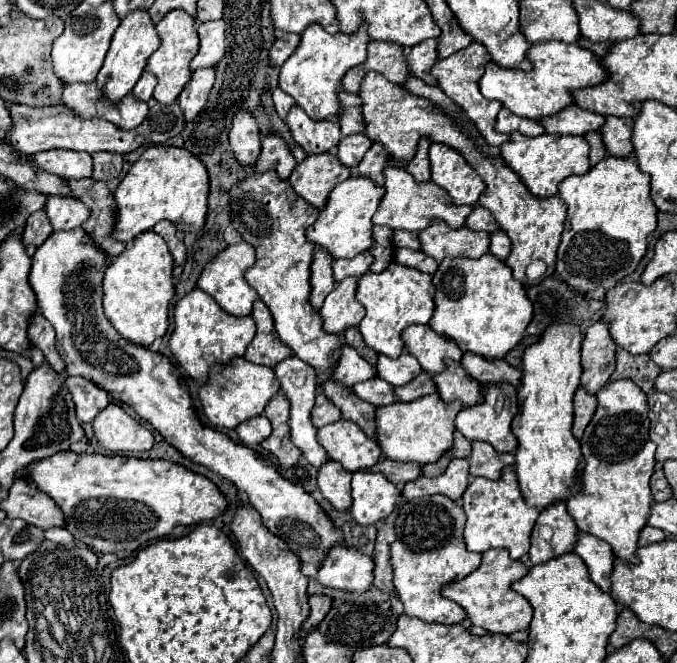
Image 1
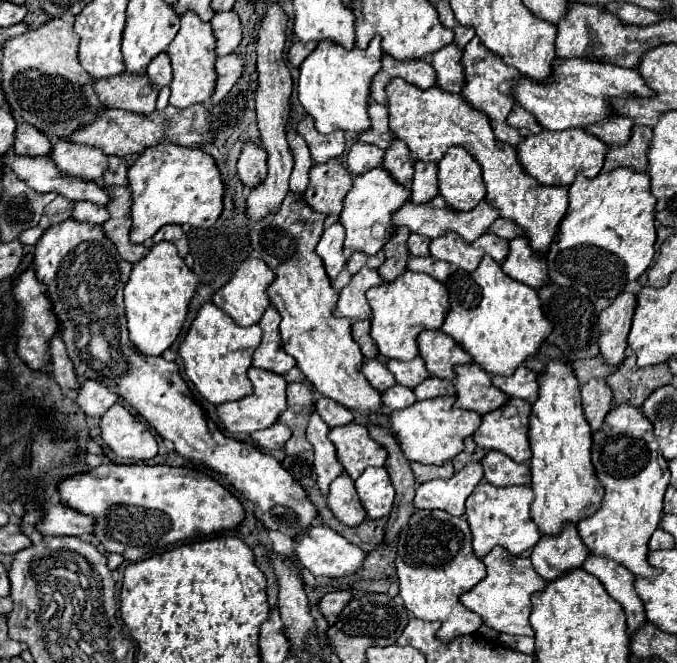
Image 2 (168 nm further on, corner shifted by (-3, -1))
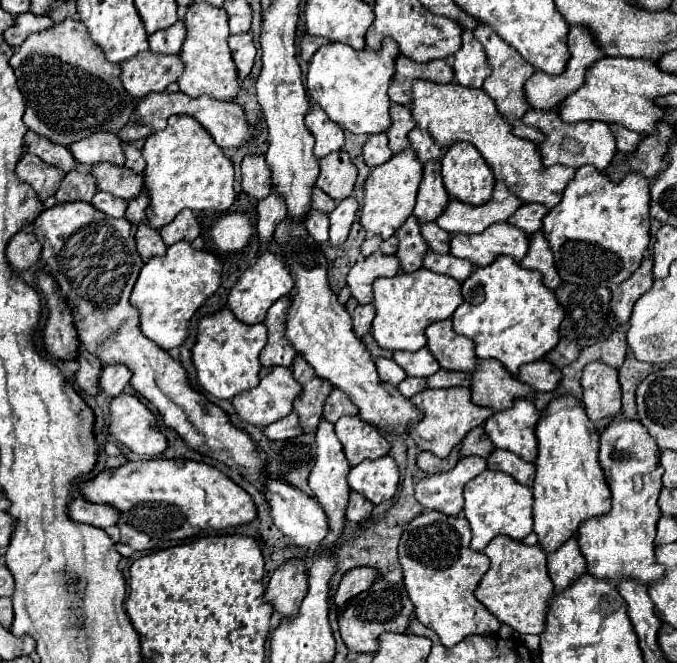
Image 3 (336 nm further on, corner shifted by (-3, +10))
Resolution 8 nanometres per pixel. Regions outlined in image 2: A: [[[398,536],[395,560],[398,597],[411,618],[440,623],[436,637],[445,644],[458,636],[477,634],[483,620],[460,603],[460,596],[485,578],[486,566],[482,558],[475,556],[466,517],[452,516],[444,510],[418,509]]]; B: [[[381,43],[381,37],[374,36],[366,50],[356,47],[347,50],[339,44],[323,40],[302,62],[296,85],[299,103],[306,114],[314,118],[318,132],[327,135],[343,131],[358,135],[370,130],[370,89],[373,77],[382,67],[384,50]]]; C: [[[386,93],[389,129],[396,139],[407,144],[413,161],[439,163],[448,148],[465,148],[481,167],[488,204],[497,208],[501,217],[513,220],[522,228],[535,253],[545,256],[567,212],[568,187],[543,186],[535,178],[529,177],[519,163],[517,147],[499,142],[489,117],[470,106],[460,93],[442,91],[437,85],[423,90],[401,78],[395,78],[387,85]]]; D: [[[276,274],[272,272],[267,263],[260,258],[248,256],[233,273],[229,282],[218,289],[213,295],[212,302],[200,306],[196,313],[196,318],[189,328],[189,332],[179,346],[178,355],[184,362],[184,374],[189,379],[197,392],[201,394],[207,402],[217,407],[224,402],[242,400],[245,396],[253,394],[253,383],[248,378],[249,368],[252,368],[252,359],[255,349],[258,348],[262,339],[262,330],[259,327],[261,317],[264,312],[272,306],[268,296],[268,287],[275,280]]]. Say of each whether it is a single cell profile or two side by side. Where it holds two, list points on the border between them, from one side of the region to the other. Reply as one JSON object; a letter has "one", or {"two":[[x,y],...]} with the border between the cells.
{"A":"one","B":"one","C":"one","D":{"two":[[211,303],[220,307],[243,327],[257,323]]}}

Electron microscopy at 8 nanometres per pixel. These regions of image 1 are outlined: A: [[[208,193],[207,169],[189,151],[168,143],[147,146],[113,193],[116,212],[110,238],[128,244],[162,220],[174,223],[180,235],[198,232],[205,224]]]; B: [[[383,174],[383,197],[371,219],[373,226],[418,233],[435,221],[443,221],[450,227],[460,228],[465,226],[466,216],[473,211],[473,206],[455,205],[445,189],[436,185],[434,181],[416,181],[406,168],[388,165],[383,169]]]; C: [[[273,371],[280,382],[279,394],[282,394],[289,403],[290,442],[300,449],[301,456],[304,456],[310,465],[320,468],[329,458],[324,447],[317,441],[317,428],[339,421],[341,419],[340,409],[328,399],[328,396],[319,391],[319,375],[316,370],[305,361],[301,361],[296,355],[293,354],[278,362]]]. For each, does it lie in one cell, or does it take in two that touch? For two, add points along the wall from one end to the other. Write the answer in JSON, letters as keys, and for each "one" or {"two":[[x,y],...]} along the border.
{"A":"one","B":"one","C":{"two":[[318,390],[310,412],[310,422],[316,428]]}}

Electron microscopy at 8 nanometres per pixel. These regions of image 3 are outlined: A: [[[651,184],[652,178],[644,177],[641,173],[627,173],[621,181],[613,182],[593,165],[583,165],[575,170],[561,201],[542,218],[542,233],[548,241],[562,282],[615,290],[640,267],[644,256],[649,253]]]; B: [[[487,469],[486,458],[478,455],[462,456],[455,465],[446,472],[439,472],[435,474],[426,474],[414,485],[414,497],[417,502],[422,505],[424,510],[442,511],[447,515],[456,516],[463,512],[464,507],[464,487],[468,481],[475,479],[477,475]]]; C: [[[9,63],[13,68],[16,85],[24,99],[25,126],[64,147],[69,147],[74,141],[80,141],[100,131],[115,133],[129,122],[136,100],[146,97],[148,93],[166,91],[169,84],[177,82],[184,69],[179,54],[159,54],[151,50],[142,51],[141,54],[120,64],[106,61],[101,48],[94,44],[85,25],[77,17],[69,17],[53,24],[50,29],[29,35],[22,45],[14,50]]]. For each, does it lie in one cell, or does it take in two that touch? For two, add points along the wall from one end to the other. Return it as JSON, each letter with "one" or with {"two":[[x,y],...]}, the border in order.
{"A":"one","B":"one","C":{"two":[[120,64],[119,80],[121,86],[135,100]]}}

